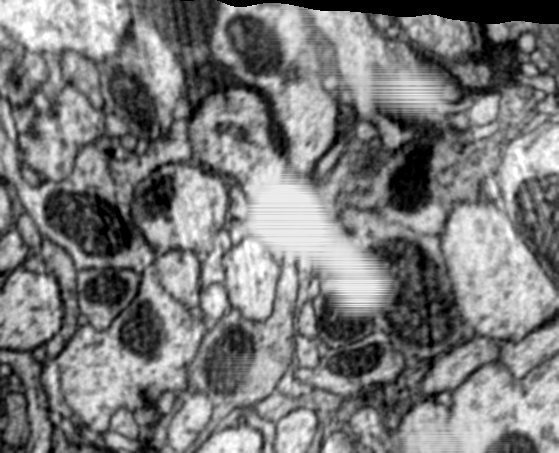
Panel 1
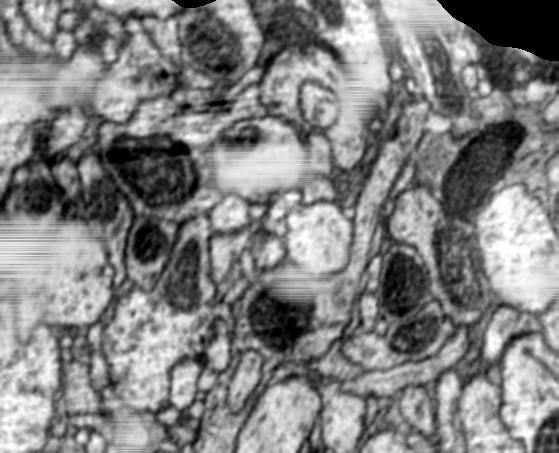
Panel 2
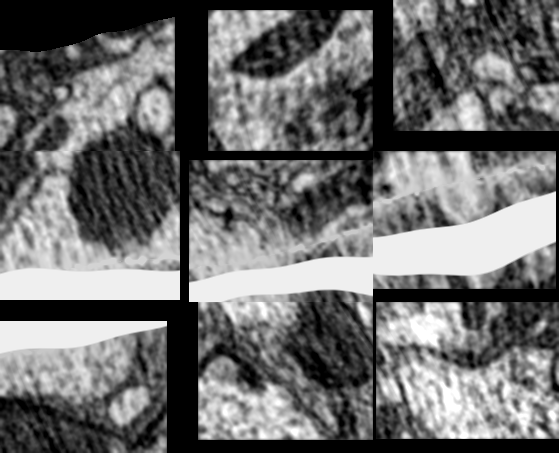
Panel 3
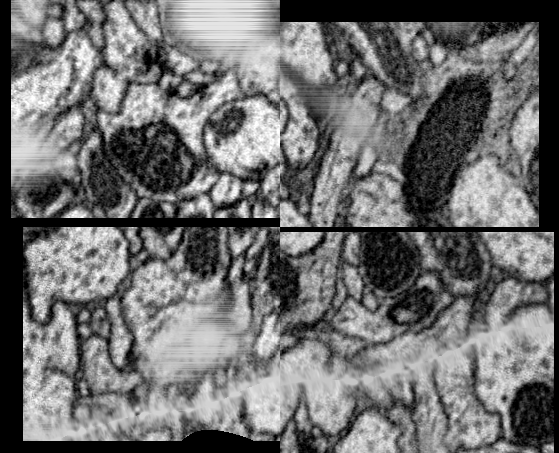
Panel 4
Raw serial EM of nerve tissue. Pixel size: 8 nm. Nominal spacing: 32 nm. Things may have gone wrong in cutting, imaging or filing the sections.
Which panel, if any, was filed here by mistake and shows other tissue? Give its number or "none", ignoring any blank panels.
3

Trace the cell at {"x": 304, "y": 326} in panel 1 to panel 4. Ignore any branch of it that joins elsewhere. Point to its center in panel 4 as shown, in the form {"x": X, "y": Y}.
{"x": 351, "y": 244}

